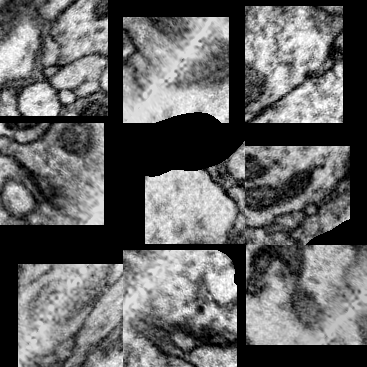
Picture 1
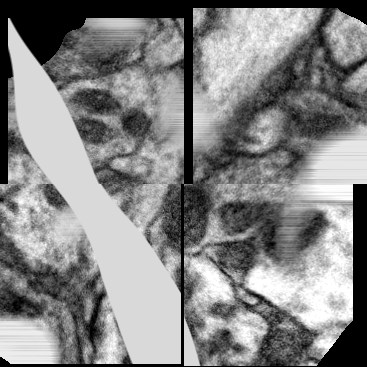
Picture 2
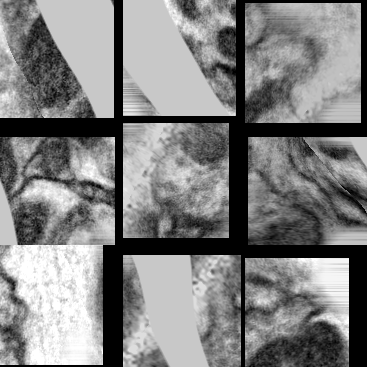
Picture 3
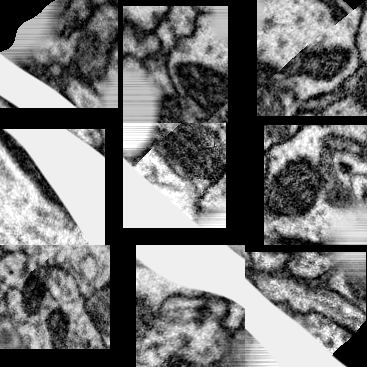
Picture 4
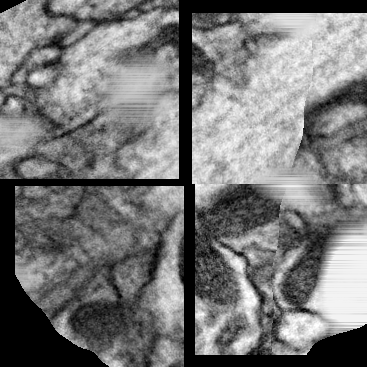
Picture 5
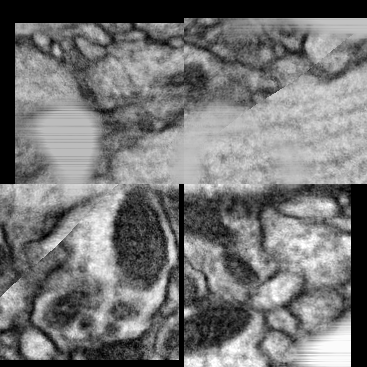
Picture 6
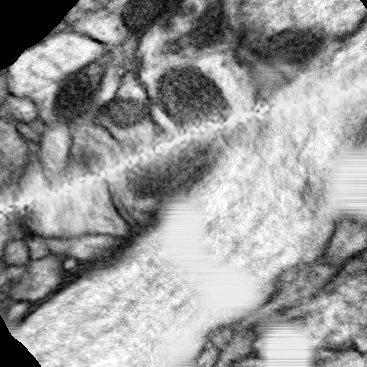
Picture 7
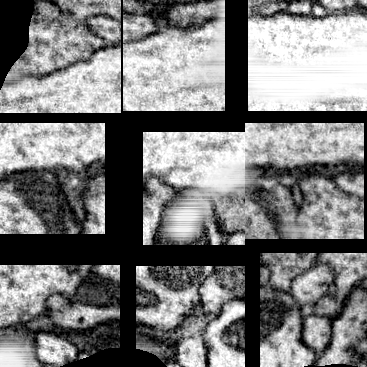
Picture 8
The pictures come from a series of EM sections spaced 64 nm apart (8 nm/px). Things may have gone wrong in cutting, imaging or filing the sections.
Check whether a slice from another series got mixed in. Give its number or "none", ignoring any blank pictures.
none

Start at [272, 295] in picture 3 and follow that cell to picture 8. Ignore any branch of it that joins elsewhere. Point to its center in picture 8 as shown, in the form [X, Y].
[311, 286]

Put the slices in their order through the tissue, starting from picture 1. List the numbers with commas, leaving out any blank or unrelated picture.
1, 2, 3, 4, 5, 6, 7, 8

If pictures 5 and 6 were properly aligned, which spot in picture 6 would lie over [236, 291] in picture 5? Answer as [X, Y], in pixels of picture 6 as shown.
[154, 275]

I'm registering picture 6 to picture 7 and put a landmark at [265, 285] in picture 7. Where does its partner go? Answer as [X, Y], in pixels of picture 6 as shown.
[181, 124]

